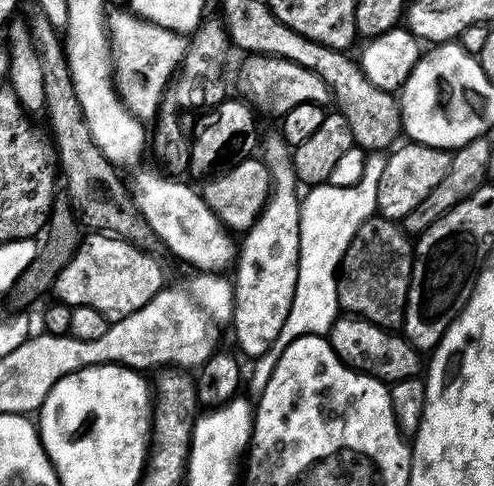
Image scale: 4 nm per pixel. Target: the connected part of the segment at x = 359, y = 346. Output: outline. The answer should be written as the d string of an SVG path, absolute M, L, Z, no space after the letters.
M356 316L338 317L332 323L331 330L334 352L362 374L370 374L372 378L379 378L386 384L394 384L393 382L405 382L408 378L415 377L421 370L421 354L416 350L417 346L400 333L386 330L383 326Z

